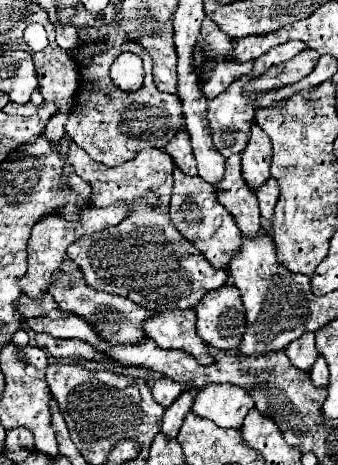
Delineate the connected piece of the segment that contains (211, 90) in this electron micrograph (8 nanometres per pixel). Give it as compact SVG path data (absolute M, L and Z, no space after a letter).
M250 60L250 62L224 62L224 64L218 64L214 68L212 78L204 84L204 96L206 98L216 98L236 78L240 78L244 74L250 74L252 72L252 66L254 66L254 60Z

